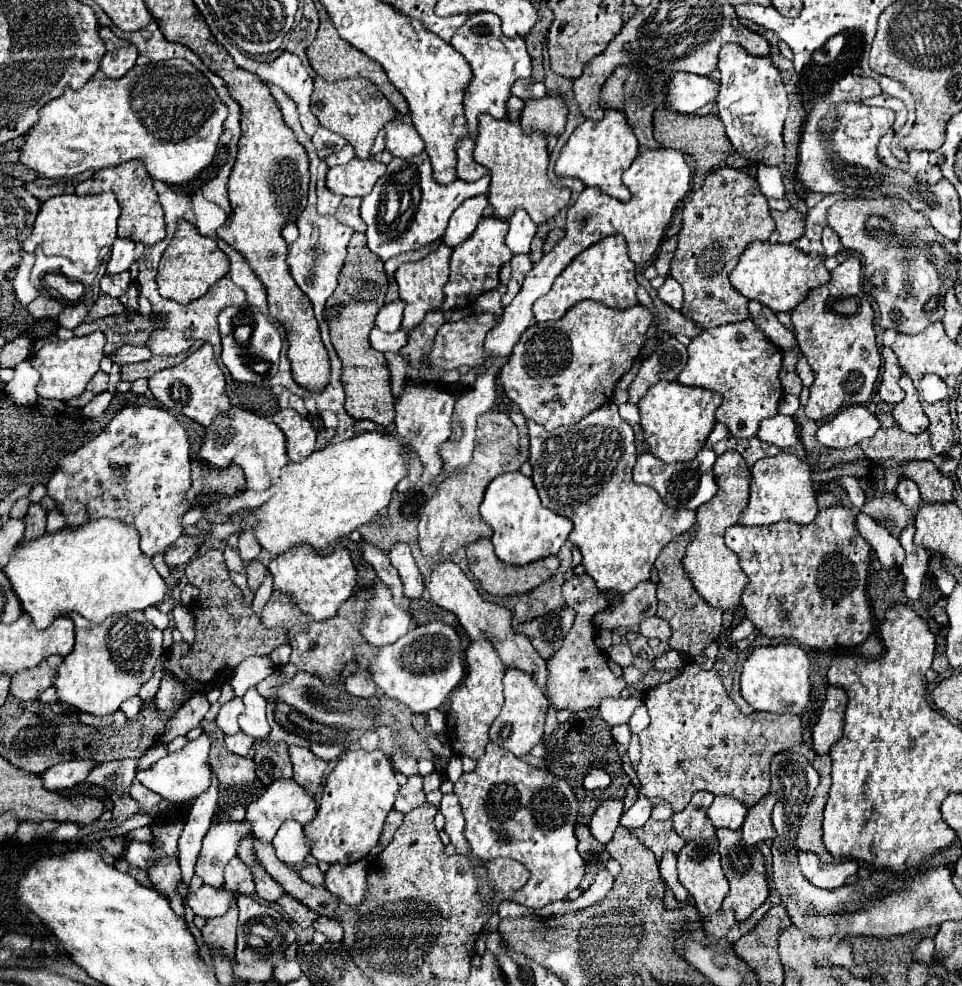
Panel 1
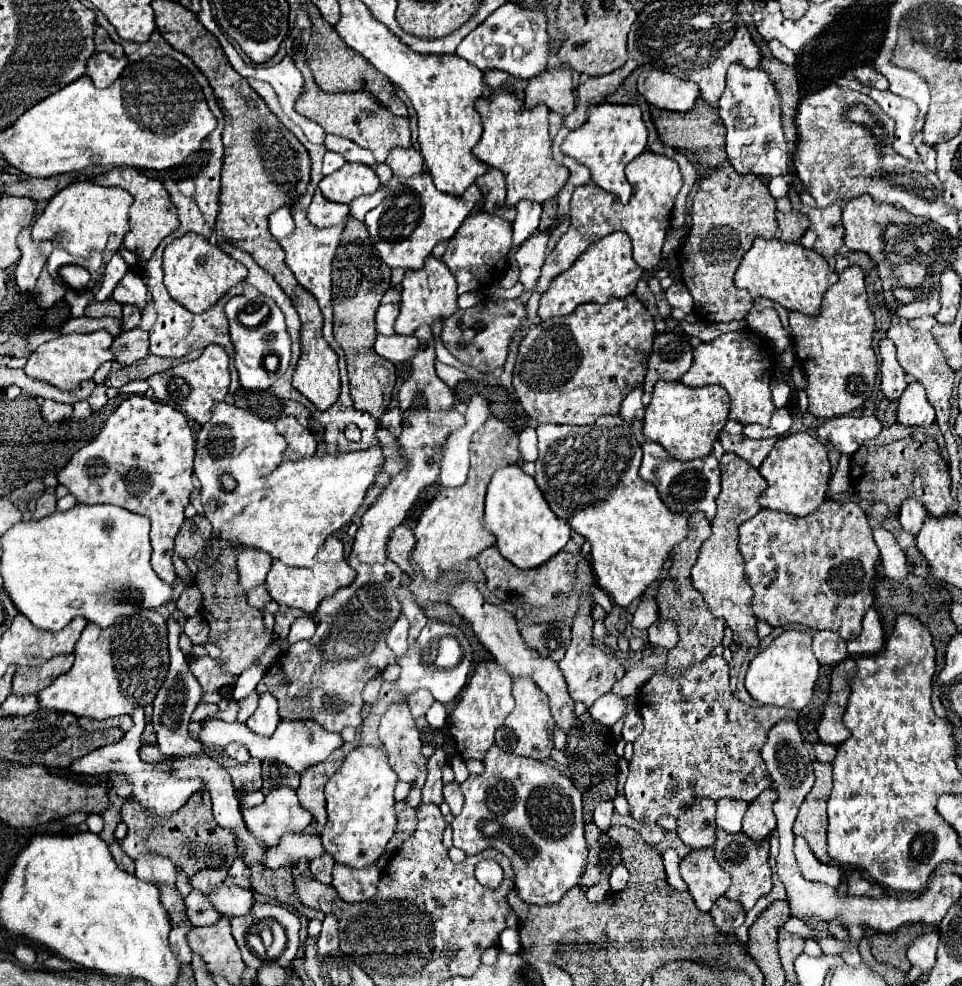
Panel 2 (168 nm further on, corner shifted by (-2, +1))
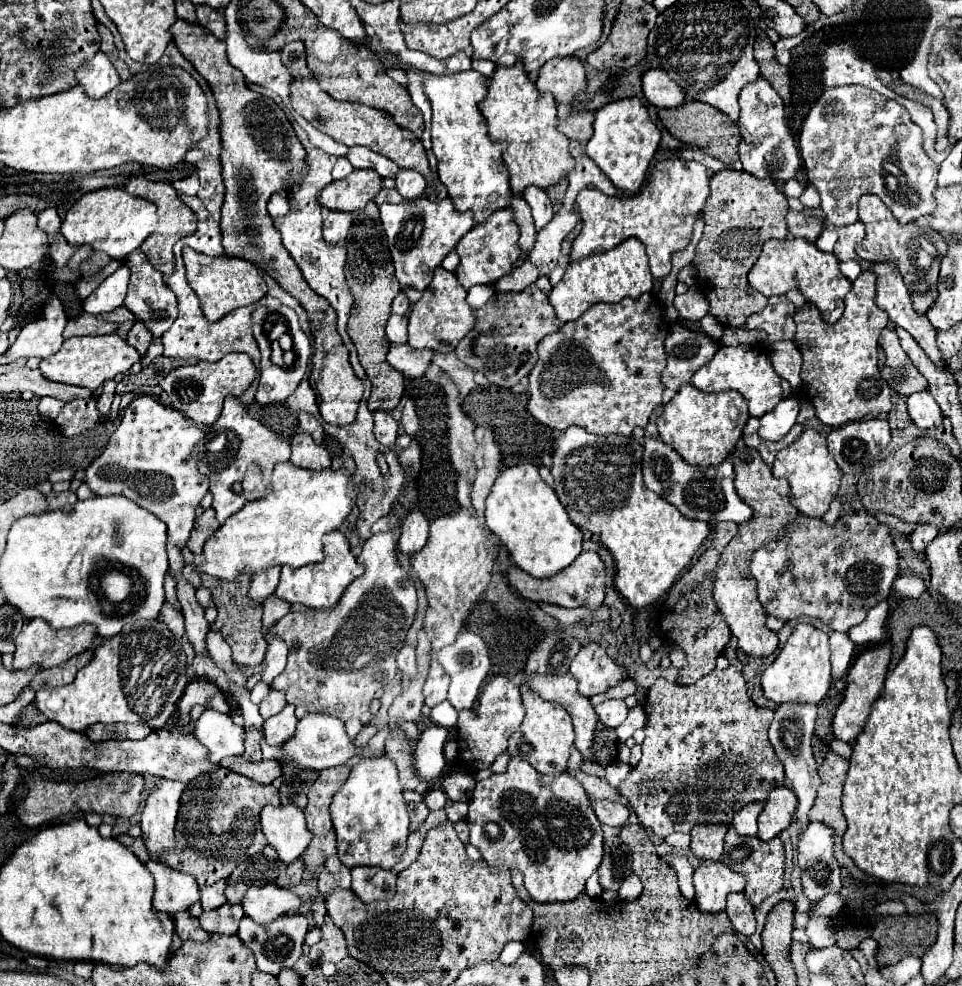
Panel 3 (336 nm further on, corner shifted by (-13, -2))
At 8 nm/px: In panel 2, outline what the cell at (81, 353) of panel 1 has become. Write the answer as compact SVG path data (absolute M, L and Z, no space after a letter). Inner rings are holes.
M94 331L94 333L68 333L68 335L60 335L58 339L52 339L48 343L42 343L30 357L28 363L24 367L28 377L46 381L62 391L70 391L74 387L78 387L82 381L92 379L92 375L96 373L96 369L106 363L106 361L114 361L114 355L110 351L114 337L108 331Z

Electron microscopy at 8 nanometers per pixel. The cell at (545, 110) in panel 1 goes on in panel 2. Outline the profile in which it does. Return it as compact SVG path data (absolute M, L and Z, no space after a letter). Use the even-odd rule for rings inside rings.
M566 67L546 69L540 75L532 77L526 87L524 103L526 107L536 107L538 103L546 103L550 111L560 115L568 115L574 111L574 85L572 71Z

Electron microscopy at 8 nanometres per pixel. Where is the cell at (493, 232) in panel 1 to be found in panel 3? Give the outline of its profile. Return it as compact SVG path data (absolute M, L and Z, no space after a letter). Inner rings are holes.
M503 208L495 214L491 214L485 222L475 224L457 244L457 254L461 258L457 266L457 280L469 290L475 284L495 284L501 276L509 274L513 270L513 264L519 260L519 228L513 222L513 214L509 208Z

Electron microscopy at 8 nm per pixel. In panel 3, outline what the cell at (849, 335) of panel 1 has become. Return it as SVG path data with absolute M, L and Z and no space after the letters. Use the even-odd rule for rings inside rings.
M869 270L853 280L853 288L845 296L845 312L835 324L825 324L811 304L795 312L795 344L803 356L803 390L823 424L843 426L851 420L883 416L891 410L891 388L881 378L877 358L877 338L887 320L887 314L875 306L875 274Z

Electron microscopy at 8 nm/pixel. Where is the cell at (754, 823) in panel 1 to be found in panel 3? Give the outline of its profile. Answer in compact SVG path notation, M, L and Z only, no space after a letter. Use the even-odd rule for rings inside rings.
M781 786L775 788L767 802L763 812L759 814L759 838L761 840L771 840L775 836L779 836L779 832L783 832L795 814L797 808L797 796L793 794L793 790Z

